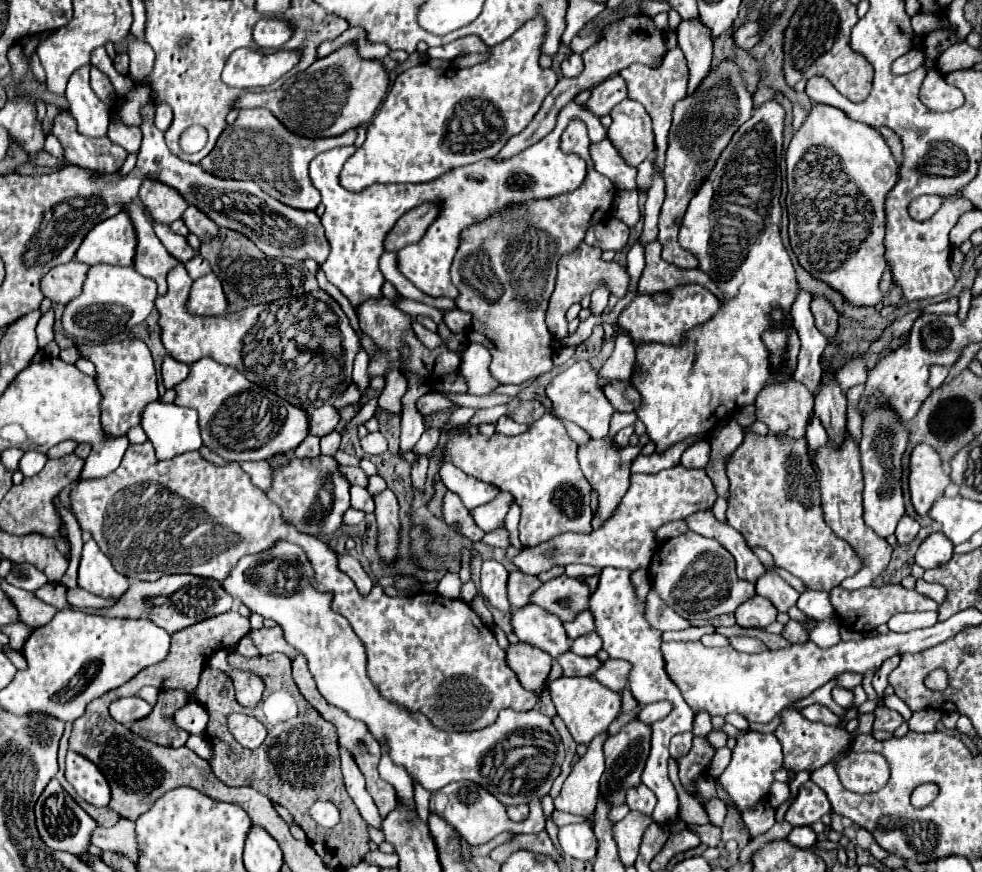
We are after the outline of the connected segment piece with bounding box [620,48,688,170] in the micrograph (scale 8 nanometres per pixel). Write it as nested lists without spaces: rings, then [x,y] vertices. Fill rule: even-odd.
[[[674,48],[664,56],[660,68],[650,68],[644,64],[632,64],[632,66],[624,68],[624,72],[620,72],[620,76],[628,84],[628,98],[640,102],[648,110],[648,114],[652,116],[654,134],[656,134],[656,148],[658,148],[658,160],[656,162],[662,170],[664,168],[664,154],[668,148],[668,130],[672,124],[672,108],[674,108],[676,100],[682,100],[686,96],[688,66],[684,60],[684,52],[680,52],[680,48]]]

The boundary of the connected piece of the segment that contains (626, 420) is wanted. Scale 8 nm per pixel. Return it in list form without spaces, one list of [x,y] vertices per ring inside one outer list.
[[[614,412],[612,414],[612,424],[610,424],[610,432],[608,432],[608,436],[610,436],[610,442],[620,449],[619,445],[614,442],[614,436],[624,428],[624,426],[630,426],[630,424],[634,424],[634,420],[636,420],[636,414],[634,412]]]

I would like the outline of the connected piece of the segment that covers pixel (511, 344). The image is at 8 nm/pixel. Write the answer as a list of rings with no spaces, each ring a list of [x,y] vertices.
[[[572,120],[561,135],[560,148],[568,154],[576,152],[586,161],[588,178],[584,184],[558,198],[528,202],[514,212],[504,212],[488,220],[488,224],[472,226],[462,234],[462,244],[450,268],[452,284],[460,290],[456,304],[464,312],[472,312],[474,320],[468,340],[490,350],[490,374],[500,384],[520,386],[552,370],[552,350],[548,348],[552,336],[544,316],[554,290],[558,260],[574,252],[584,242],[586,230],[612,212],[616,188],[594,170],[588,146],[590,140],[585,124]]]

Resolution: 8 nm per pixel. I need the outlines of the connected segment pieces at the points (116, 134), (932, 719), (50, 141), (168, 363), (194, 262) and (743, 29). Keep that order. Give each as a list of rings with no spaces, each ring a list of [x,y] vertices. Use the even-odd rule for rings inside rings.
[[[114,122],[110,124],[108,128],[108,138],[114,142],[114,144],[120,144],[124,150],[128,150],[130,154],[138,152],[140,148],[140,140],[142,140],[142,134],[140,134],[140,128],[138,126],[124,126],[122,122]]]
[[[918,710],[912,714],[912,718],[908,720],[908,728],[914,732],[934,732],[936,730],[936,722],[942,718],[940,710]]]
[[[46,136],[44,152],[48,152],[50,156],[56,156],[56,158],[62,158],[62,144],[54,136]]]
[[[166,356],[164,358],[164,364],[162,364],[162,380],[164,380],[164,388],[174,388],[176,384],[180,384],[186,376],[188,376],[188,370],[190,366],[184,364],[184,362],[178,362],[174,360],[172,356]]]
[[[196,256],[196,258],[192,258],[190,262],[186,262],[186,270],[188,270],[190,278],[196,280],[196,278],[206,276],[206,274],[210,272],[210,266],[208,266],[208,262],[206,262],[202,256]]]
[[[744,22],[732,32],[732,40],[738,48],[742,50],[752,50],[758,44],[758,24],[754,22]]]

